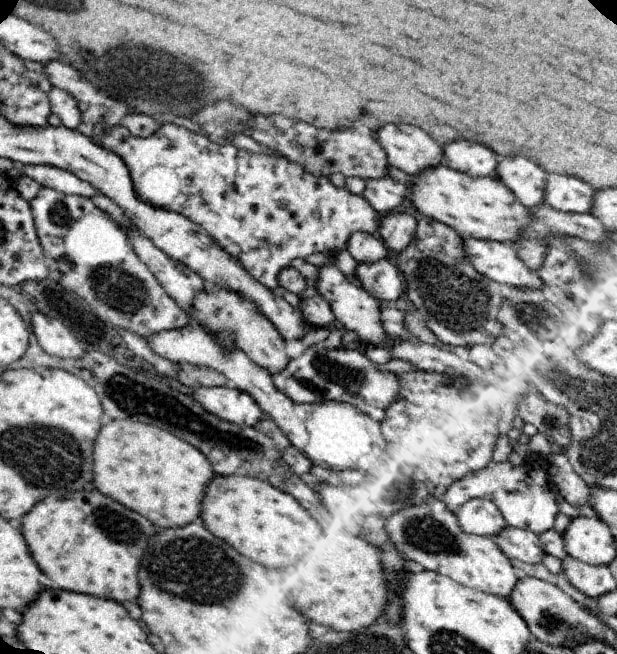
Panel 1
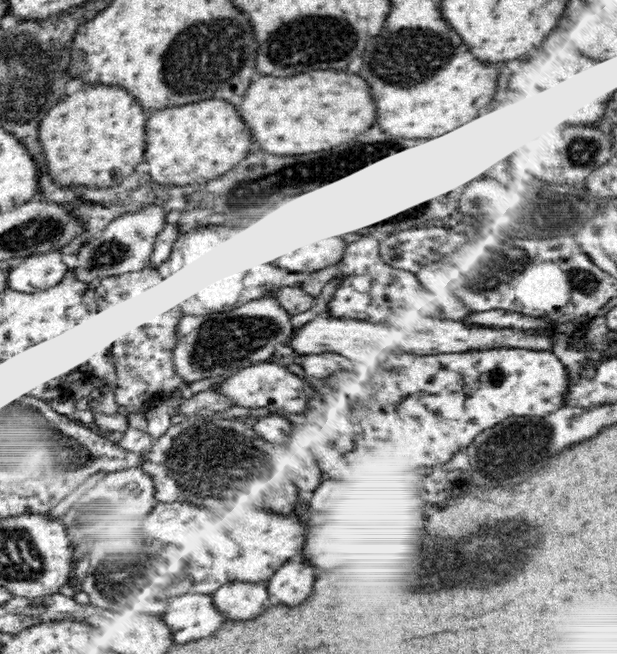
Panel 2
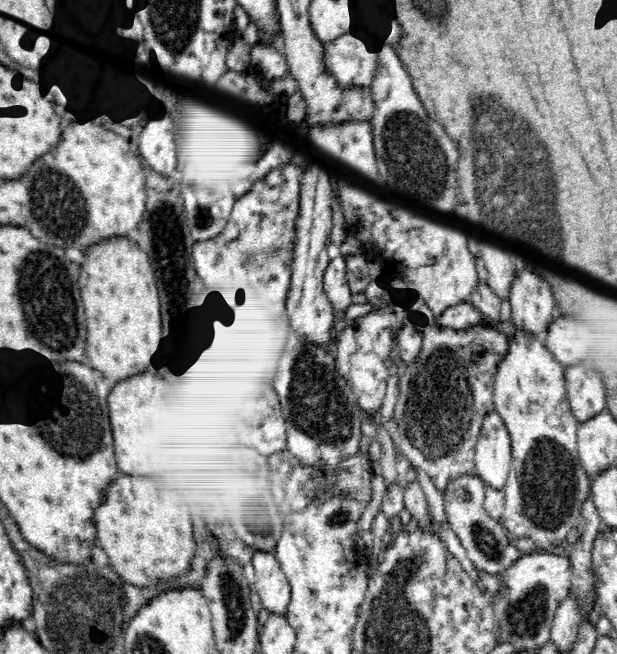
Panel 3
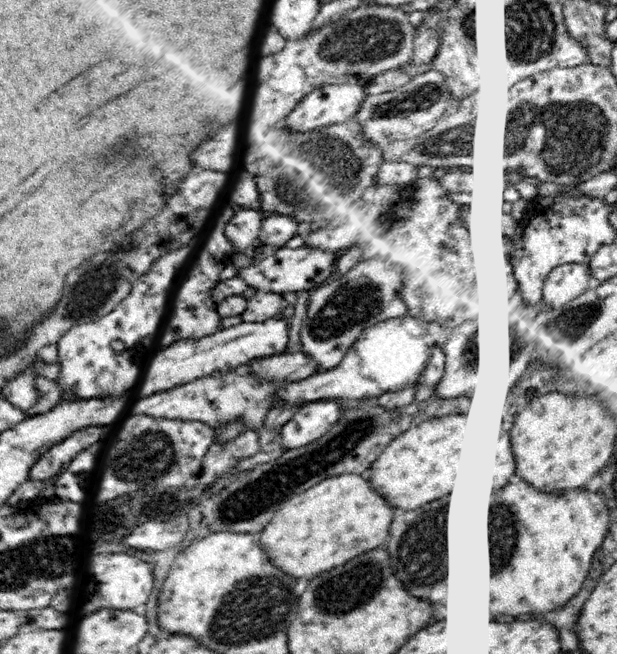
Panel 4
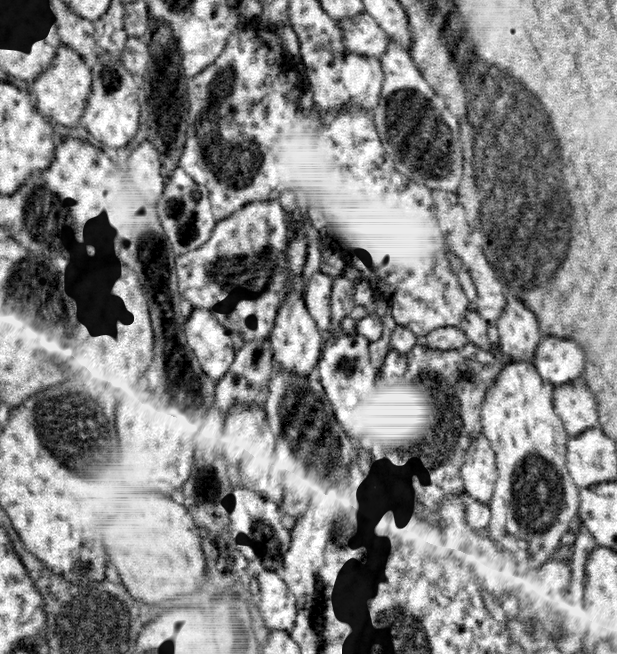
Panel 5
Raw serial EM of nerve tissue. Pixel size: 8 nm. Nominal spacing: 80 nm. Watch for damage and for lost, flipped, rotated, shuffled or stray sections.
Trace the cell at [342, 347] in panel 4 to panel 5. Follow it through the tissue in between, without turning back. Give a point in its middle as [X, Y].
[326, 569]

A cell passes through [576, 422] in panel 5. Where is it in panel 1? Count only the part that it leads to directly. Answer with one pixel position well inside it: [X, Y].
[523, 175]

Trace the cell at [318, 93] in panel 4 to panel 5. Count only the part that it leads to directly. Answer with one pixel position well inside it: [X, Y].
[478, 472]

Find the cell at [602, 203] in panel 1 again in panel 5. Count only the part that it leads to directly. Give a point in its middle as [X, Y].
[610, 512]

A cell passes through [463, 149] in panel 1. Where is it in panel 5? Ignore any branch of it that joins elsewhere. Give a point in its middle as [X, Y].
[559, 362]

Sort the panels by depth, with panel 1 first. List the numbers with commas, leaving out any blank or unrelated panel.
1, 4, 2, 3, 5

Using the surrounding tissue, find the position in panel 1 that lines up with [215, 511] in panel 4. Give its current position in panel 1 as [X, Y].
[112, 374]

